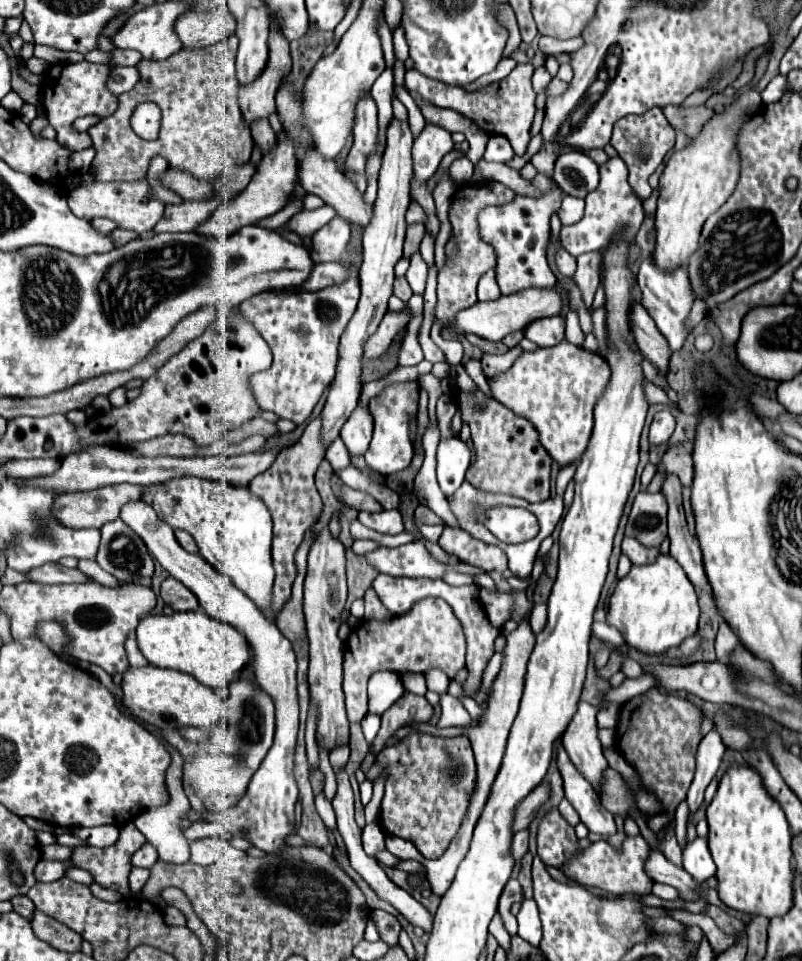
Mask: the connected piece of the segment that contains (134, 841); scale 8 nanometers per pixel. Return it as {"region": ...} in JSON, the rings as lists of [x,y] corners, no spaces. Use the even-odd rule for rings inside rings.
{"region":[[[133,821],[121,827],[119,839],[115,845],[99,849],[99,847],[73,847],[71,863],[79,869],[85,869],[93,875],[93,881],[101,887],[111,887],[123,895],[129,895],[129,871],[133,853],[145,843],[145,835],[133,825]]]}

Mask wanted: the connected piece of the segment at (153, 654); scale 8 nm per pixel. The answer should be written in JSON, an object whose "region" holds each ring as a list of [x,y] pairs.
{"region":[[[175,611],[173,615],[147,615],[147,617],[143,617],[137,625],[137,645],[151,665],[189,673],[199,683],[203,683],[211,689],[227,687],[231,681],[235,681],[241,675],[245,665],[249,663],[249,645],[247,645],[245,637],[237,629],[233,629],[231,625],[211,619],[203,611]]]}

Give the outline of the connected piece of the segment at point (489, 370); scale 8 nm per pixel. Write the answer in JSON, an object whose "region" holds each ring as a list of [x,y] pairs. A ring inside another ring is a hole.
{"region":[[[517,345],[517,347],[509,349],[505,355],[483,355],[481,363],[483,363],[485,377],[491,377],[491,375],[501,373],[501,371],[507,371],[509,365],[513,365],[513,361],[517,357],[521,357],[521,353],[523,353],[523,347]]]}

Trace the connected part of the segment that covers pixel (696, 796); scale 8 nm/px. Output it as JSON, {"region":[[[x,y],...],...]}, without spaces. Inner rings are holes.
{"region":[[[711,731],[711,733],[707,733],[707,737],[701,739],[699,749],[697,749],[695,779],[693,779],[689,793],[687,793],[687,803],[689,803],[691,813],[695,813],[699,809],[699,805],[703,803],[703,791],[715,777],[719,763],[723,759],[723,753],[725,753],[725,745],[723,745],[723,739],[717,731]]]}

